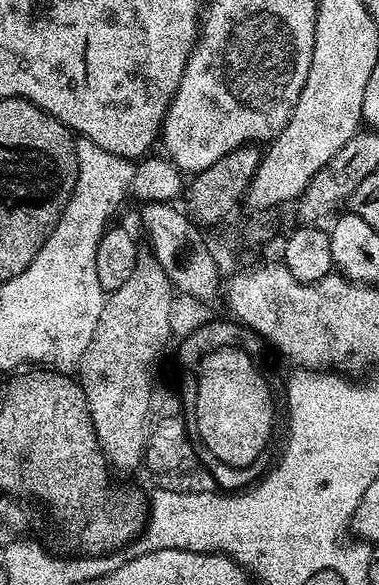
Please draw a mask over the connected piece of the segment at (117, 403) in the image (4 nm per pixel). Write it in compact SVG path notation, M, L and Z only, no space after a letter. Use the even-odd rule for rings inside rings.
M150 253L137 254L134 273L122 289L105 298L102 317L94 337L79 364L78 382L86 393L96 436L109 464L120 471L132 471L144 462L146 411L150 404L154 360L168 334L169 304L174 288L162 265Z

